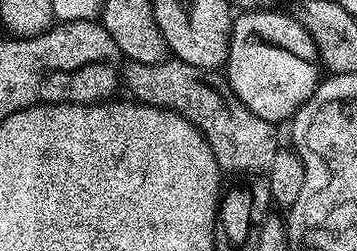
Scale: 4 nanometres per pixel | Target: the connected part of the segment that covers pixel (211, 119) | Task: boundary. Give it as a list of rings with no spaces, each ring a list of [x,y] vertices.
[[[169,57],[165,62],[157,65],[128,62],[122,68],[121,83],[124,88],[127,86],[135,94],[132,96],[138,102],[147,103],[150,107],[163,107],[166,111],[175,111],[181,117],[185,117],[207,138],[207,143],[213,149],[215,159],[224,172],[259,171],[259,173],[263,173],[273,161],[277,150],[277,144],[275,144],[276,128],[261,117],[257,117],[257,113],[248,109],[235,96],[234,89],[228,85],[226,78],[218,70],[194,67],[188,63],[182,63],[174,57]]]

